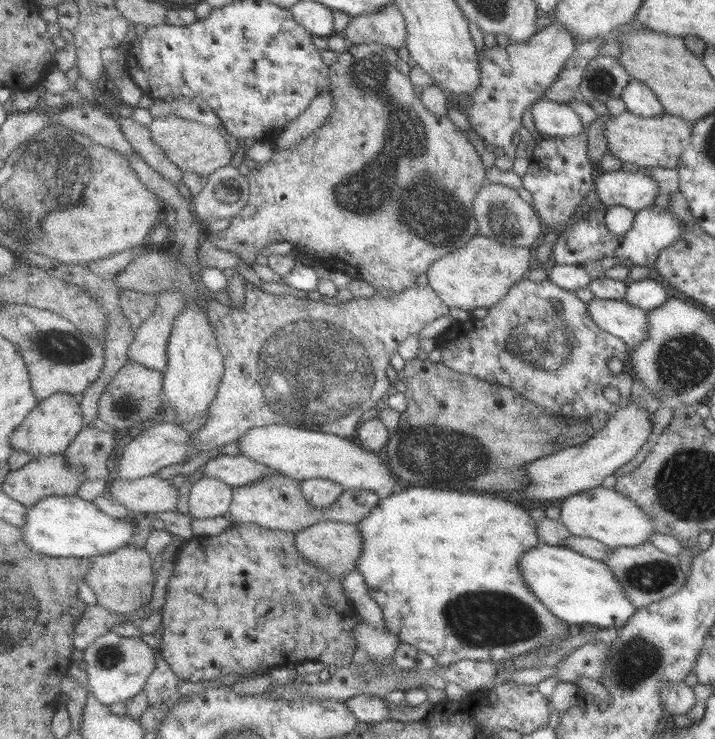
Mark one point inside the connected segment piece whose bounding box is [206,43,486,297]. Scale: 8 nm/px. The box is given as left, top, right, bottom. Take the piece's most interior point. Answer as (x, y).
(332, 195)

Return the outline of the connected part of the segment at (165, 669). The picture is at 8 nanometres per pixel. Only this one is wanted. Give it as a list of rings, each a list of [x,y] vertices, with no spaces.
[[[160,648],[155,649],[157,649],[156,667],[151,673],[144,691],[148,694],[151,707],[167,707],[169,709],[182,698],[179,693],[179,682],[183,680],[176,677],[174,669],[159,651]]]

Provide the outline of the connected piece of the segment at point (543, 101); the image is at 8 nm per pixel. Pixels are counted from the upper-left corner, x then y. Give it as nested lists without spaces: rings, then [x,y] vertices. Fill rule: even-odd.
[[[539,97],[530,108],[531,118],[533,119],[535,130],[545,137],[571,137],[586,134],[586,128],[582,126],[578,114],[567,103],[557,103],[545,97]]]

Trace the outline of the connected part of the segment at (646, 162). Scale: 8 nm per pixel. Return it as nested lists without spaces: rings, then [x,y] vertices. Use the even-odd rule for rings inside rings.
[[[626,110],[617,116],[603,119],[605,130],[603,137],[607,143],[606,149],[619,162],[629,162],[640,167],[661,167],[674,169],[679,155],[688,146],[692,136],[692,123],[667,113],[659,116],[635,116]]]

